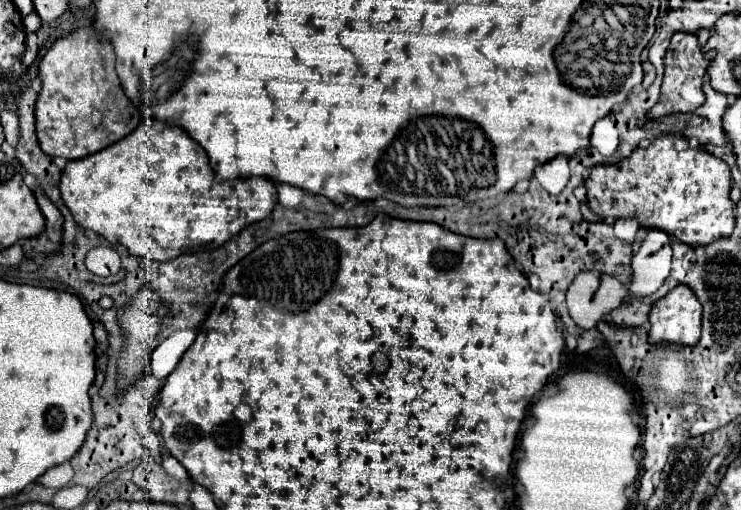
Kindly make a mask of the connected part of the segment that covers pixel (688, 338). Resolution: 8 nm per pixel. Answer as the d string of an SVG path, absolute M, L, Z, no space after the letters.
M680 284L652 306L650 324L648 340L652 344L674 342L692 346L700 340L702 306L690 288Z

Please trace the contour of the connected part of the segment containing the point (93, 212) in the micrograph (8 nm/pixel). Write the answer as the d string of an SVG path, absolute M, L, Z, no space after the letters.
M156 120L151 124L139 124L132 134L96 154L90 154L88 158L70 160L60 180L62 198L82 228L94 230L112 244L120 242L132 254L158 262L172 260L198 244L224 244L246 224L264 220L278 202L276 184L266 178L242 180L242 184L236 184L238 194L230 194L230 190L230 186L218 186L206 150L192 140L186 130L176 124Z

